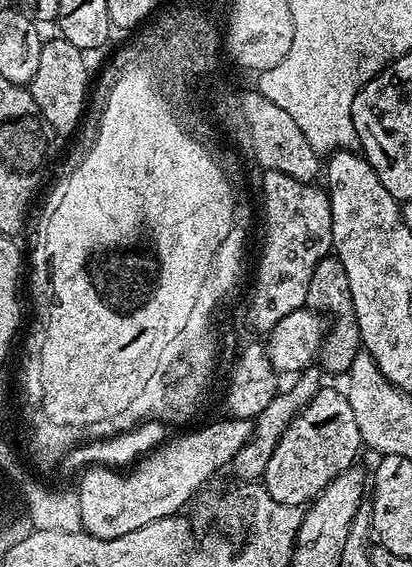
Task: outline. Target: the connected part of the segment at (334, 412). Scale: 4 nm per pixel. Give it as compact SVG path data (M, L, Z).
M319 386L314 400L298 413L296 418L284 429L272 457L268 457L268 465L264 476L264 486L272 497L272 501L280 501L280 505L302 507L315 499L340 473L355 466L358 450L364 444L360 437L360 429L356 429L356 417L352 414L352 405L348 405L345 394L334 387Z

